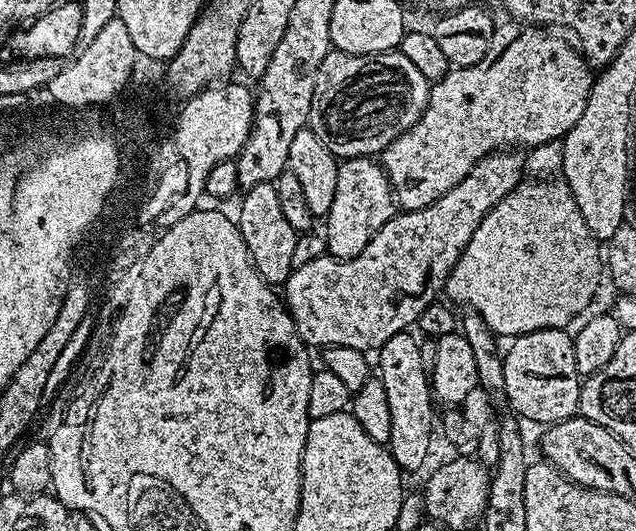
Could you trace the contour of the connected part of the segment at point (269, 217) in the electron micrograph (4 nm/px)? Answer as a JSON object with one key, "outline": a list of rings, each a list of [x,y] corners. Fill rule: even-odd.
{"outline":[[[273,182],[258,183],[254,187],[243,190],[242,196],[244,202],[240,205],[238,224],[254,267],[260,272],[260,278],[267,285],[283,286],[293,270],[294,243],[298,236],[296,229],[290,227],[286,215],[282,215],[282,203],[278,203],[278,191]]]}

